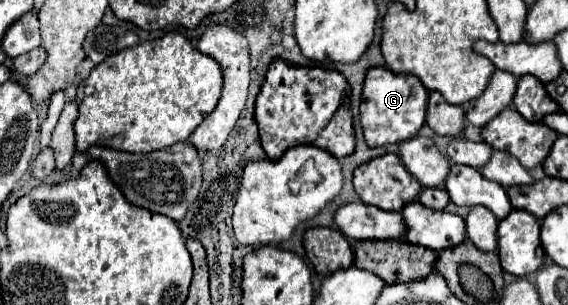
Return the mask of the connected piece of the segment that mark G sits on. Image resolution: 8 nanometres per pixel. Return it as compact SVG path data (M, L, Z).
M379 67L369 69L361 95L361 127L367 145L379 147L415 137L425 123L427 99L429 91L415 75L395 75L389 69Z

